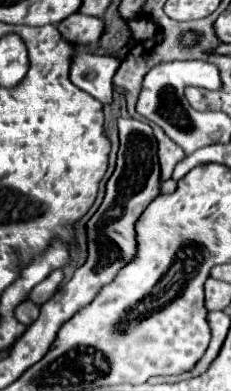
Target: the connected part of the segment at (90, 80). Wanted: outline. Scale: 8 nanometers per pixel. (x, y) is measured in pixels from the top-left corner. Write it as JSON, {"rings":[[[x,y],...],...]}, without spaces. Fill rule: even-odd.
{"rings":[[[78,47],[78,55],[70,69],[70,81],[106,105],[112,103],[112,77],[118,65],[118,59],[98,57],[88,53],[88,47]]]}

